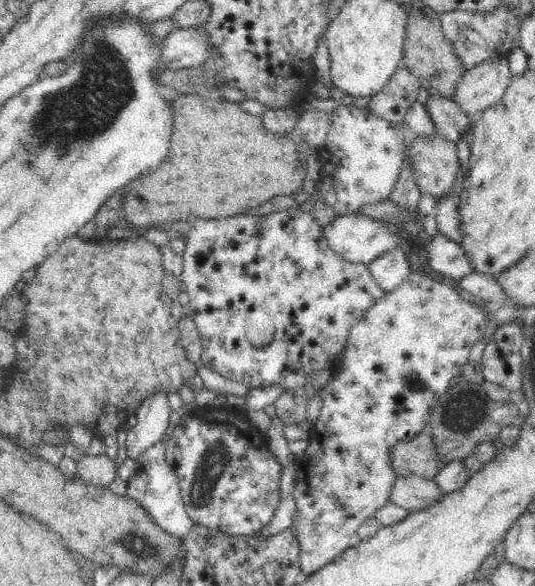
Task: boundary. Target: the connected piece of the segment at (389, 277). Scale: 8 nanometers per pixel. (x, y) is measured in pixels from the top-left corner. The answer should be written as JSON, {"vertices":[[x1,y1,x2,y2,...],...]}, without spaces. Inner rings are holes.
{"vertices":[[395,247,368,264,373,279,385,292,397,289,411,274,409,263,402,249]]}

